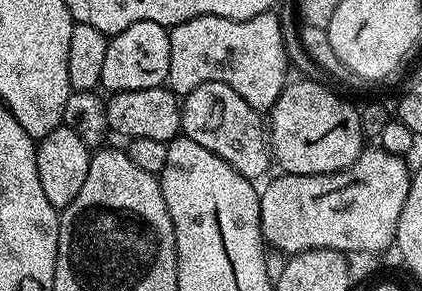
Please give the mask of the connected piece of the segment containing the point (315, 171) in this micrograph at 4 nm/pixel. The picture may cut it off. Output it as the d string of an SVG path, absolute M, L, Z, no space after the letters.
M311 79L288 82L269 112L269 146L274 162L278 166L280 163L288 175L328 175L343 171L365 149L359 111Z

